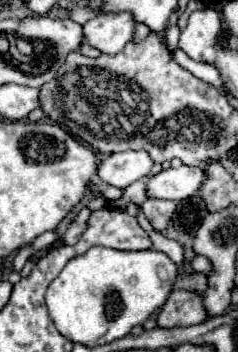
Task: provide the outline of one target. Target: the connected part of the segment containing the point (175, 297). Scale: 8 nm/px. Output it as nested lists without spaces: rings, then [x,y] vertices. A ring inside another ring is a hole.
[[[172,290],[166,304],[158,314],[160,328],[176,328],[176,326],[192,326],[204,322],[206,310],[202,306],[202,296],[188,290]]]

